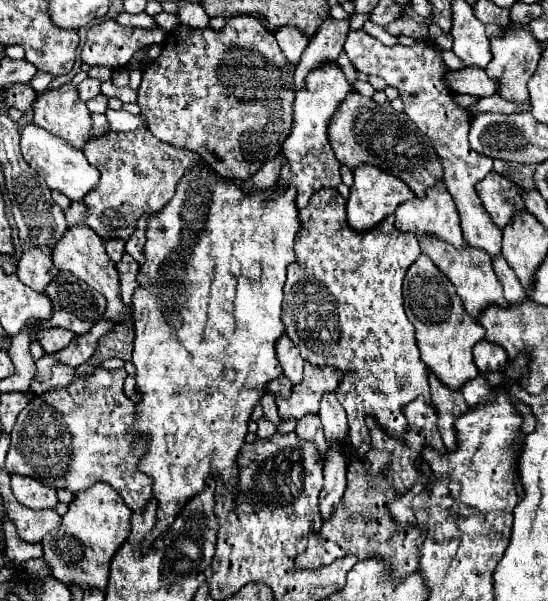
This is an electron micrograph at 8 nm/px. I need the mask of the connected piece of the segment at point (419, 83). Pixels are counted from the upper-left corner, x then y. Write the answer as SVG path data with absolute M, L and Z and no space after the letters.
M365 30L349 32L347 42L345 42L345 52L357 72L379 76L387 82L387 86L393 86L399 90L401 100L405 104L405 114L409 116L409 120L415 122L415 126L421 132L425 132L429 136L429 140L433 142L439 158L443 162L443 168L445 168L443 182L445 182L449 194L453 196L457 212L461 216L461 228L463 228L465 242L471 248L485 250L491 258L499 256L501 254L501 230L495 228L495 224L491 224L491 218L487 216L487 210L483 208L483 204L475 192L475 184L493 170L493 160L471 150L469 140L467 140L471 116L465 108L459 108L453 102L451 92L441 82L447 72L447 66L443 64L439 52L433 46L429 46L427 42L417 42L415 46L401 46L401 44L383 46L377 38L369 36Z

